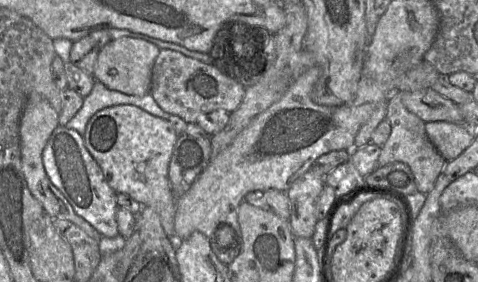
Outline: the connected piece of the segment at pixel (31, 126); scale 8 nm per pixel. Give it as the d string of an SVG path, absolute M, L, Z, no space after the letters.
M31 93L26 101L20 120L20 145L22 171L28 188L42 205L45 214L51 218L64 219L81 228L87 235L99 242L103 236L85 219L76 214L63 194L50 181L43 164L43 150L53 131L59 126L59 114L51 104L38 93Z

